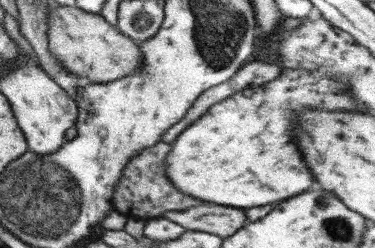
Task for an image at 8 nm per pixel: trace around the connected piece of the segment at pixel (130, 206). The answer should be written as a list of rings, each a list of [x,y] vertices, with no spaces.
[[[155,143],[153,147],[142,149],[136,157],[130,159],[123,168],[120,180],[114,187],[112,195],[112,209],[118,211],[123,217],[137,218],[143,221],[157,218],[164,211],[181,211],[187,209],[191,205],[201,205],[201,201],[189,197],[189,195],[181,195],[177,193],[177,189],[169,183],[169,179],[165,177],[165,153],[169,153],[169,145],[167,143]]]

